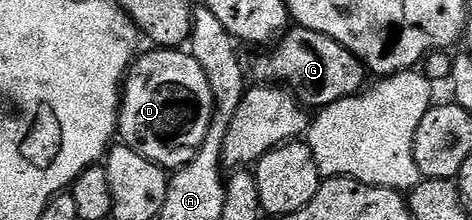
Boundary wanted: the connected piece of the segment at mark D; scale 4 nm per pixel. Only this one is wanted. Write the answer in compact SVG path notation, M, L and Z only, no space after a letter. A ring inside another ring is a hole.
M150 48L150 51L139 53L135 57L131 67L126 71L126 81L121 87L122 106L118 109L118 133L121 145L132 148L132 152L140 152L140 156L144 156L144 160L152 160L157 166L162 167L167 172L173 172L181 168L184 164L188 164L196 156L196 152L203 143L204 136L208 134L211 117L214 115L214 101L212 100L212 90L208 84L208 78L204 76L204 68L200 68L200 64L191 54L182 48Z

